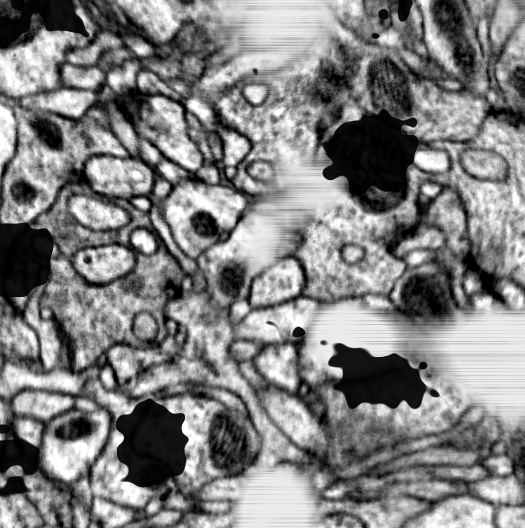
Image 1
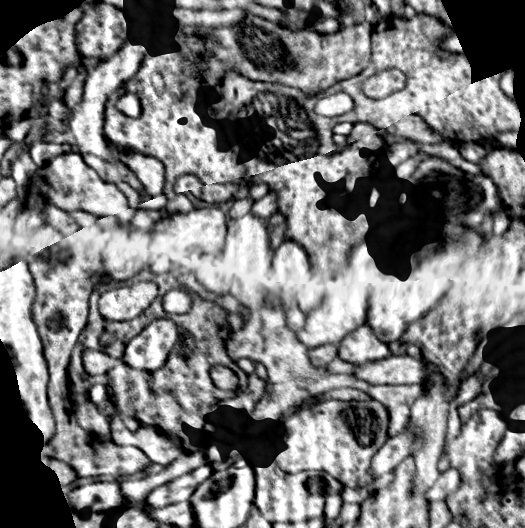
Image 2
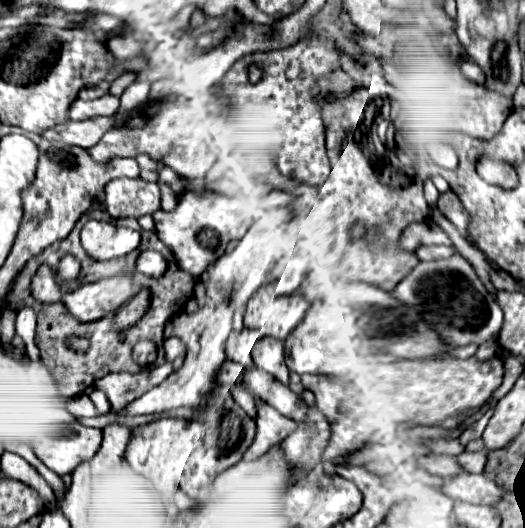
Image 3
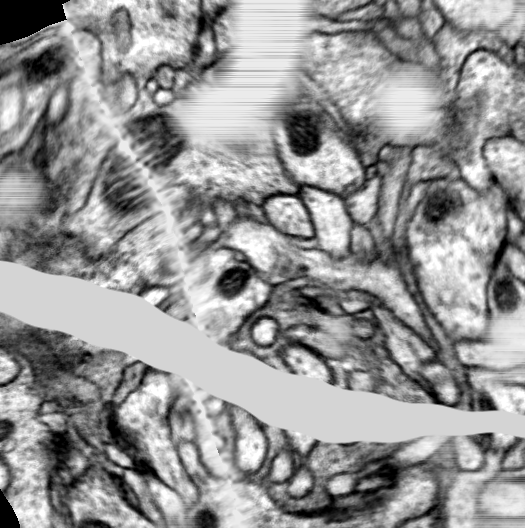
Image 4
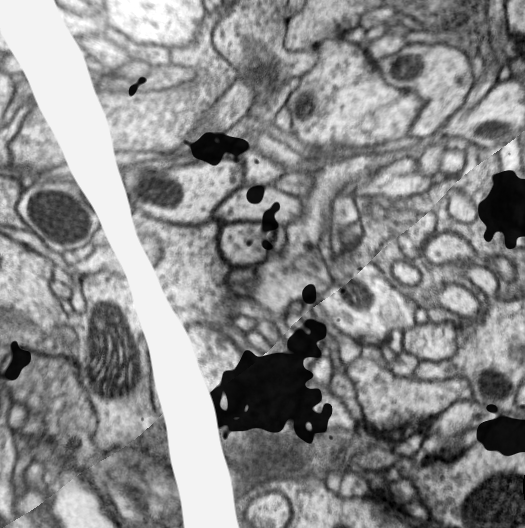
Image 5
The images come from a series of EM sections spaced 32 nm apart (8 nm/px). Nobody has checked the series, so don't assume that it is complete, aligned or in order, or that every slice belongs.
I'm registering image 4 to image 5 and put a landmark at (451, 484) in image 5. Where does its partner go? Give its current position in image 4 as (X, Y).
(107, 504)

